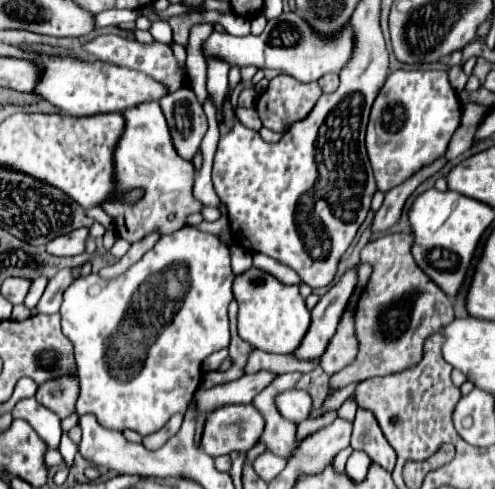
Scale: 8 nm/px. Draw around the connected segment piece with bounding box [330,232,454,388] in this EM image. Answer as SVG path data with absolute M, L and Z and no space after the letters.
M398 232L380 236L362 248L360 260L372 264L374 270L356 308L356 336L360 352L356 362L330 378L332 388L342 388L374 376L396 374L418 366L426 338L440 332L454 320L452 300L414 262L414 256L410 254L412 244L412 234Z

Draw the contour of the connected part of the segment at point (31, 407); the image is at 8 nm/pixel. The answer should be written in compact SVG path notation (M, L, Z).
M22 398L16 402L14 410L12 410L14 418L22 418L26 420L34 430L38 430L38 436L50 446L50 448L58 448L60 444L60 420L58 416L48 410L46 406L38 404L36 398Z

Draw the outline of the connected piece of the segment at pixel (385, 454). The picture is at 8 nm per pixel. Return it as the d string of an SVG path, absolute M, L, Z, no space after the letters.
M358 408L354 430L352 430L352 448L364 450L374 462L384 466L386 470L392 470L396 464L396 452L384 438L378 420L374 420L374 414L370 410Z

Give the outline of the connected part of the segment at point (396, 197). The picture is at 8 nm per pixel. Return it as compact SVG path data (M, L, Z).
M440 158L436 160L434 164L422 168L418 174L414 174L410 180L406 180L404 184L392 188L390 192L386 192L386 198L384 198L384 204L382 208L376 212L374 216L374 222L372 222L372 232L386 232L390 230L394 224L398 224L400 220L400 214L402 214L402 208L404 208L404 202L408 200L408 196L426 180L430 178L432 174L436 174L442 166L446 164L446 158Z

